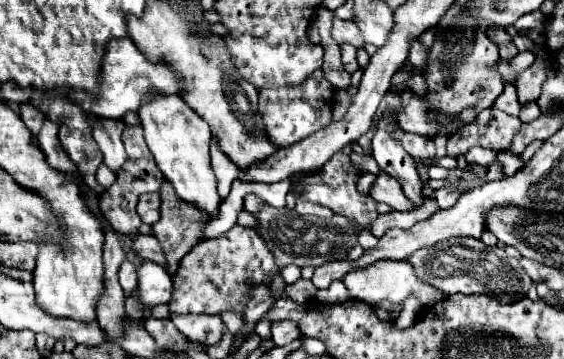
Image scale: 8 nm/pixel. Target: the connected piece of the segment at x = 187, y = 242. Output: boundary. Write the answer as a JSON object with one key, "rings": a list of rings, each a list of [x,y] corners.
{"rings":[[[168,181],[162,183],[160,197],[162,197],[160,221],[152,225],[150,233],[160,241],[160,247],[166,255],[168,273],[174,275],[180,259],[186,253],[190,253],[192,247],[204,239],[202,231],[204,231],[206,223],[210,221],[210,217],[206,221],[202,219],[202,225],[196,227],[194,205],[182,201],[174,193],[174,187]]]}

